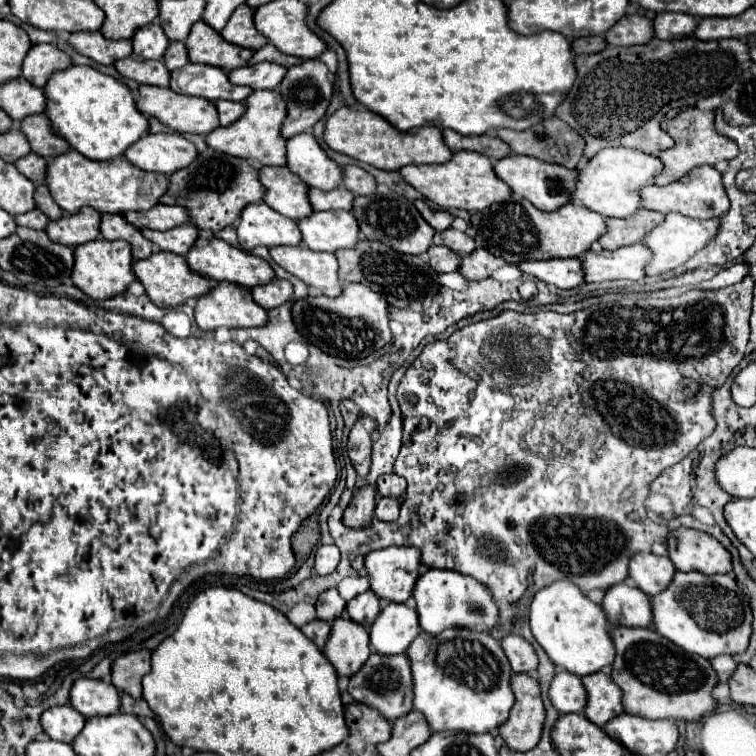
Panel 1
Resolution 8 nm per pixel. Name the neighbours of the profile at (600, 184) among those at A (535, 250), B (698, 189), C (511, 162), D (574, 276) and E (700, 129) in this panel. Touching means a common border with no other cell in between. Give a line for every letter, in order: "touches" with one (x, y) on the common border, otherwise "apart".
A: touches (588, 209)
B: touches (638, 192)
C: touches (574, 185)
D: apart
E: touches (662, 166)

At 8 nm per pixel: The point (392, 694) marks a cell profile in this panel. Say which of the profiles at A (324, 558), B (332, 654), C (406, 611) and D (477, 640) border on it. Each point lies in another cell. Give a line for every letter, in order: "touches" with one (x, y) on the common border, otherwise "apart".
A: apart
B: touches (363, 664)
C: touches (387, 654)
D: touches (412, 684)

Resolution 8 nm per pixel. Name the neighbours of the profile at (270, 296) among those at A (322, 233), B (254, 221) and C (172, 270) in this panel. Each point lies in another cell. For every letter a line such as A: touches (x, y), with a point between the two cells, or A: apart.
A: apart
B: apart
C: apart

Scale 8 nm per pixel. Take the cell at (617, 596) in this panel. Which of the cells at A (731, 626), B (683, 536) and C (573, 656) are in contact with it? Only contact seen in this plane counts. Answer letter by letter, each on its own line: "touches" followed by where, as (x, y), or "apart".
A: touches (651, 611)
B: apart
C: touches (605, 612)

